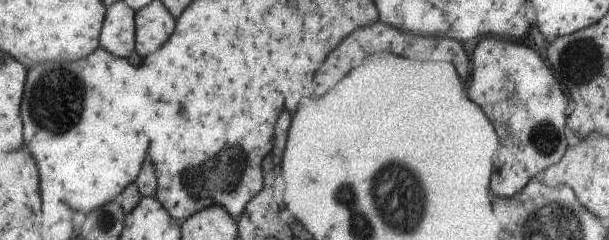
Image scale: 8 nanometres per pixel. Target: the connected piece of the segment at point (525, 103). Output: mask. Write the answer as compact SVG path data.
M497 36L485 37L473 49L471 61L475 61L475 77L472 77L466 94L492 121L500 139L500 147L493 160L494 170L491 174L490 190L494 196L513 197L521 192L531 179L537 177L539 172L557 164L563 157L568 148L565 138L567 123L565 109L569 105L569 97L562 90L558 78L553 77L551 69L531 47L517 45L505 39L497 39Z

